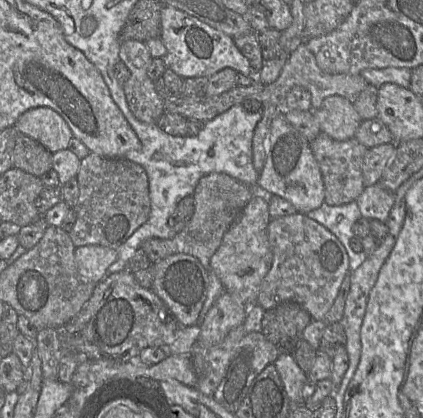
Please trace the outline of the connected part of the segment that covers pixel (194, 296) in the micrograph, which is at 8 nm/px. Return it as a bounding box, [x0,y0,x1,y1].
[151,253,208,326]

